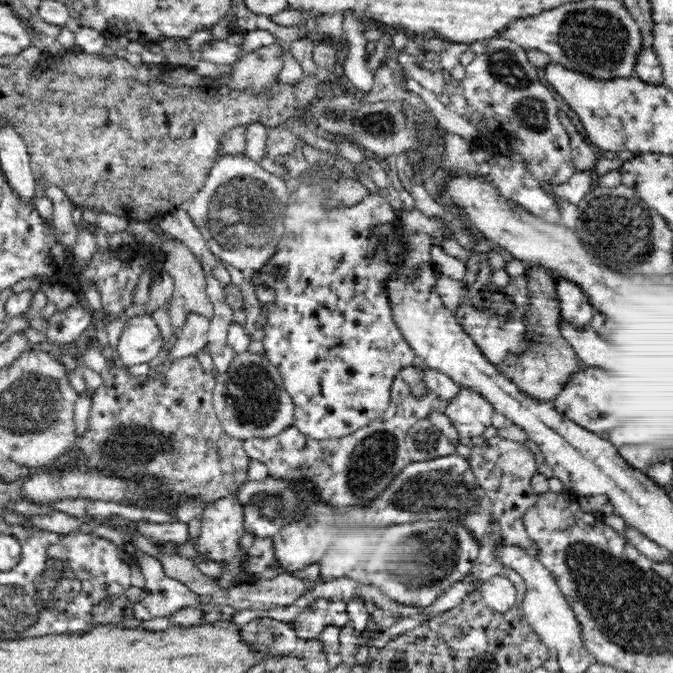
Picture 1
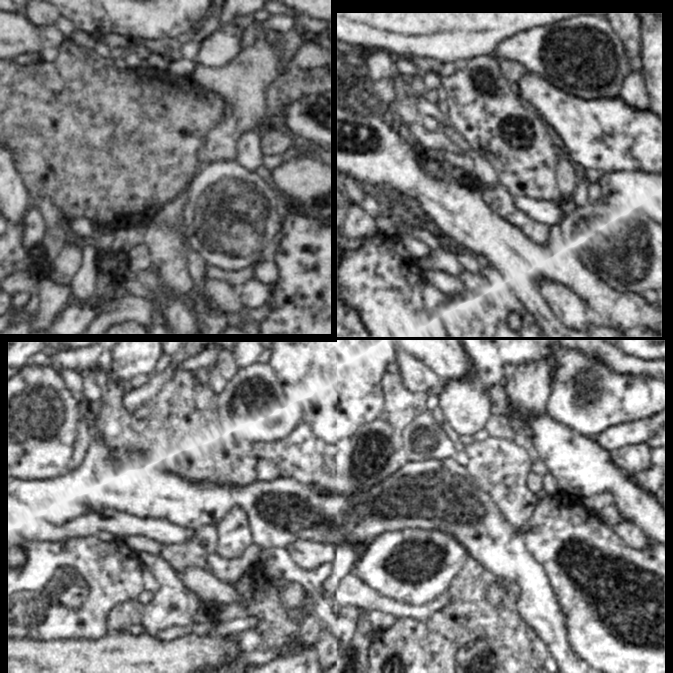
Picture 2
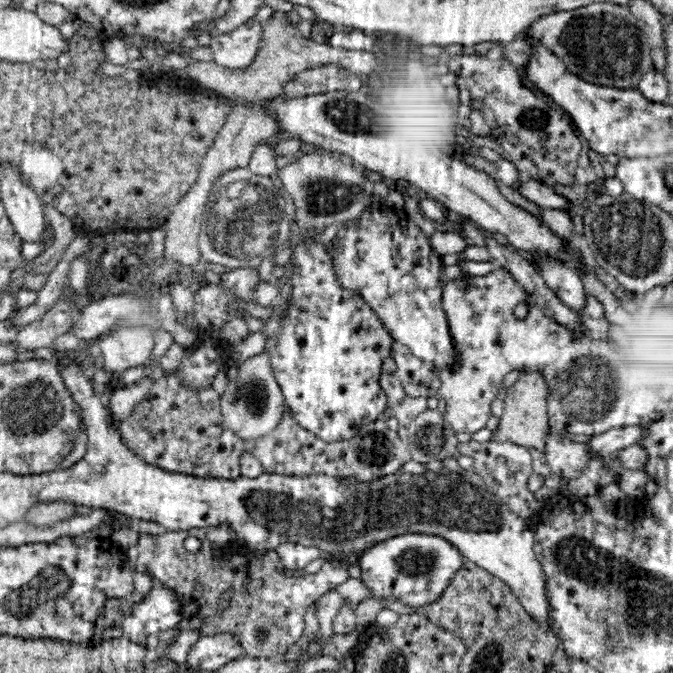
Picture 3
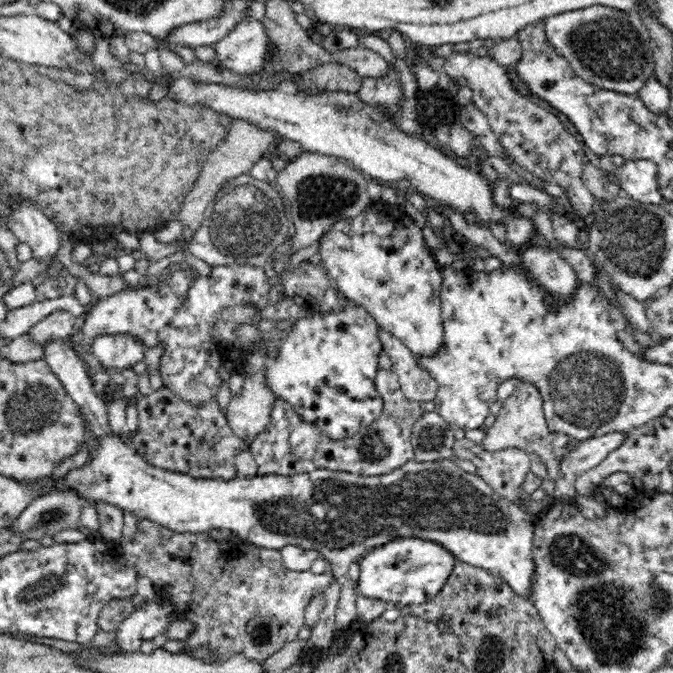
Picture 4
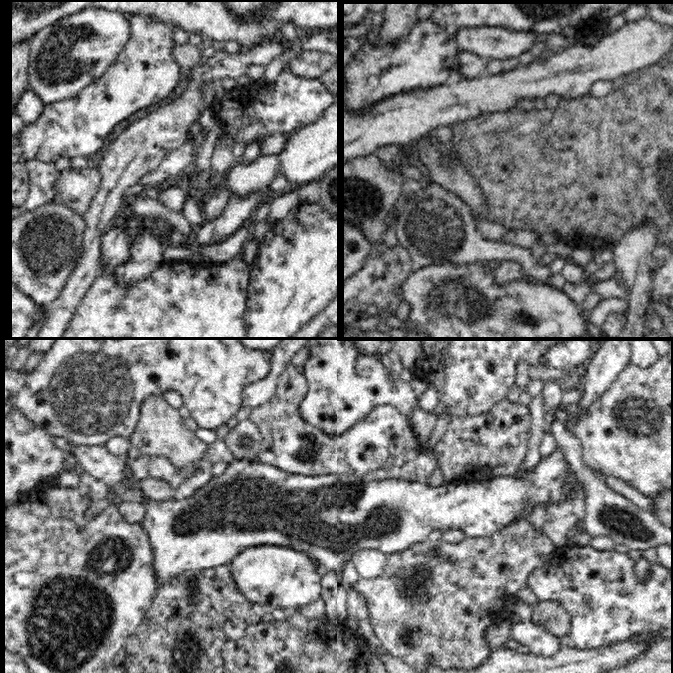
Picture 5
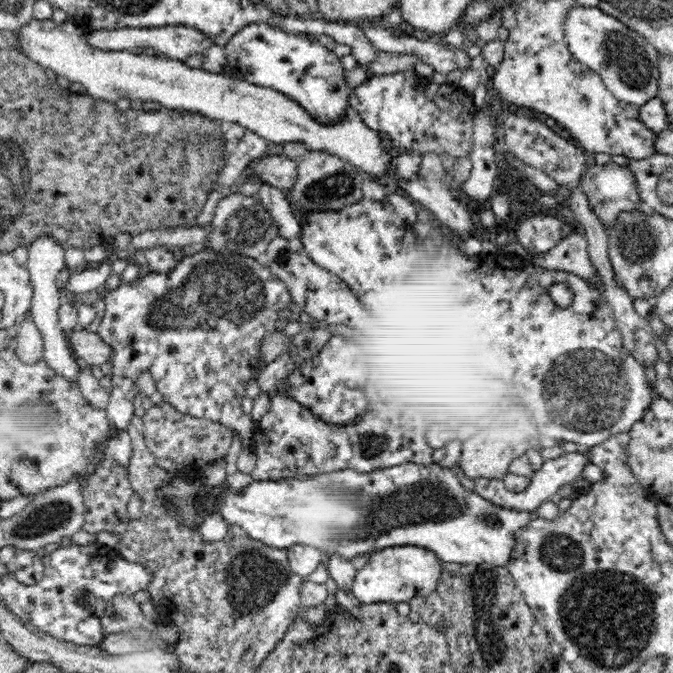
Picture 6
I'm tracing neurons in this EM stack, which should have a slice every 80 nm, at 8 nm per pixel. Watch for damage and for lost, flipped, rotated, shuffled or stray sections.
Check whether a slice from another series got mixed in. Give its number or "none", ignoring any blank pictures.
none

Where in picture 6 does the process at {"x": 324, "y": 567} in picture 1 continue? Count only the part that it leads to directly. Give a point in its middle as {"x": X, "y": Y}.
{"x": 233, "y": 599}

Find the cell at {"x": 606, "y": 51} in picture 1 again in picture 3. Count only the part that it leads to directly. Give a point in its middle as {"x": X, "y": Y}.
{"x": 603, "y": 44}

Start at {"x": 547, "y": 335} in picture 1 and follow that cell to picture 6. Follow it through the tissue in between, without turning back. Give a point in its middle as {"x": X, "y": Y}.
{"x": 487, "y": 455}

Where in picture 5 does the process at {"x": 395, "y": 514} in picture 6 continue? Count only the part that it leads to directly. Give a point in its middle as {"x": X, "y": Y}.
{"x": 333, "y": 518}

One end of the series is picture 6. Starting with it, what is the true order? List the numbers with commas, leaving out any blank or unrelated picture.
6, 5, 4, 3, 2, 1

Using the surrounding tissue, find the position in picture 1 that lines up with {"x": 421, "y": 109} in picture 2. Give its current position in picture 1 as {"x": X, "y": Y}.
{"x": 438, "y": 94}

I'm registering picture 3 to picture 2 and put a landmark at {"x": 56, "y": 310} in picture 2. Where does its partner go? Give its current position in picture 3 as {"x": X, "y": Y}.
{"x": 68, "y": 310}

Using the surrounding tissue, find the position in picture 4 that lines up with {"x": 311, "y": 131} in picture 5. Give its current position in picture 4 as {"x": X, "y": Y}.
{"x": 373, "y": 129}

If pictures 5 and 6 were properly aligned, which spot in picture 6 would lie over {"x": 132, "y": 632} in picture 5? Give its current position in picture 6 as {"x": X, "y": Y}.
{"x": 545, "y": 629}

